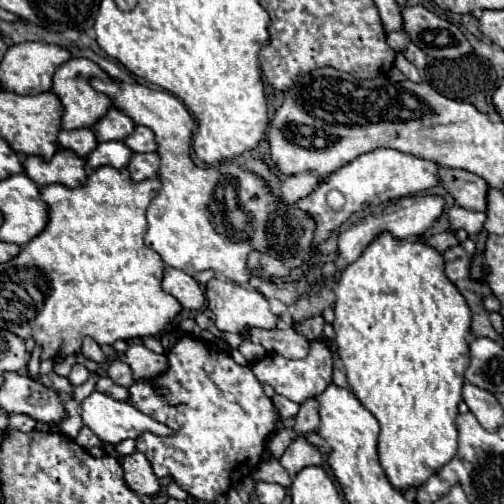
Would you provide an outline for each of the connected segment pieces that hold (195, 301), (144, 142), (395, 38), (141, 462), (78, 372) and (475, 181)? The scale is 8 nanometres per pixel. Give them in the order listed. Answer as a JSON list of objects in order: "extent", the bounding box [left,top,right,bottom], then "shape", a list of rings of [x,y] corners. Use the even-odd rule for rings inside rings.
[{"extent":[162,267,204,311],"shape":[[[164,267],[162,289],[170,293],[182,305],[182,309],[198,311],[204,305],[204,291],[200,289],[198,281],[174,267]]]},{"extent":[124,127,156,153],"shape":[[[136,127],[126,139],[124,139],[126,147],[132,153],[148,153],[148,151],[156,151],[156,143],[152,139],[152,131],[148,131],[148,127]]]},{"extent":[386,31,410,51],"shape":[[[392,31],[392,33],[386,35],[386,41],[388,41],[388,45],[390,45],[394,51],[404,51],[410,39],[408,39],[406,33],[402,33],[402,31]]]},{"extent":[118,451,160,495],"shape":[[[136,451],[132,455],[120,455],[118,461],[124,469],[124,483],[128,489],[138,495],[156,495],[160,491],[160,483],[142,453]]]},{"extent":[68,363,90,385],"shape":[[[76,363],[76,365],[72,367],[70,375],[68,375],[68,381],[70,381],[72,385],[82,385],[82,383],[84,383],[88,377],[90,377],[90,371],[88,371],[84,365]]]},{"extent":[438,167,488,211],"shape":[[[438,167],[438,181],[456,199],[456,205],[470,211],[486,211],[488,183],[478,175],[452,167]]]}]

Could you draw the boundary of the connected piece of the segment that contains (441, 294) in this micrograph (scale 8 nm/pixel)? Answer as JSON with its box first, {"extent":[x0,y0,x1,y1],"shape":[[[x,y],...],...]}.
{"extent":[334,233,470,491],"shape":[[[382,233],[374,243],[370,243],[366,247],[366,251],[360,255],[358,261],[350,263],[344,271],[342,277],[336,283],[336,303],[334,303],[334,343],[336,343],[336,351],[346,367],[346,377],[350,383],[352,393],[356,395],[356,399],[376,417],[376,421],[380,423],[380,437],[378,437],[378,457],[380,457],[380,465],[386,471],[390,483],[394,489],[398,491],[406,491],[410,487],[418,489],[420,485],[424,485],[436,471],[440,471],[440,467],[444,467],[444,463],[448,463],[458,449],[458,431],[456,431],[456,415],[458,415],[458,403],[462,401],[462,385],[464,385],[464,371],[468,367],[468,343],[466,343],[466,335],[470,333],[470,309],[464,301],[464,297],[460,295],[460,291],[456,289],[456,285],[444,275],[444,263],[442,263],[442,255],[428,247],[426,243],[414,241],[414,243],[398,243],[394,241],[388,233]]]}

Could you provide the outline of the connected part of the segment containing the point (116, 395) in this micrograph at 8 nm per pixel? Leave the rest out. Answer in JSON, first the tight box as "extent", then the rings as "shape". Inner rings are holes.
{"extent":[96,377,128,401],"shape":[[[100,377],[98,383],[96,383],[96,391],[112,397],[112,399],[118,399],[118,401],[126,401],[128,399],[128,389],[112,383],[112,379],[108,377]]]}

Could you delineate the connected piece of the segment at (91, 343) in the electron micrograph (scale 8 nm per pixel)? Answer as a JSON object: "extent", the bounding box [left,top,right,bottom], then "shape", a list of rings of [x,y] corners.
{"extent":[82,337,106,363],"shape":[[[86,337],[84,343],[82,343],[82,355],[84,355],[86,359],[90,359],[90,361],[96,361],[96,363],[104,363],[104,361],[106,361],[102,349],[100,349],[98,343],[96,343],[94,339],[90,339],[90,337]]]}

